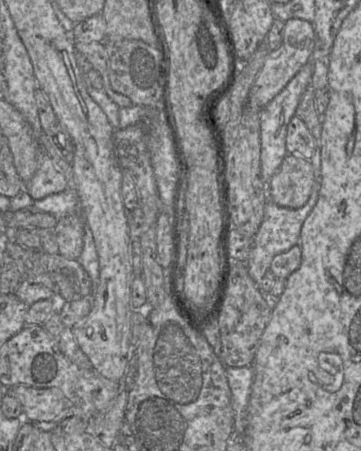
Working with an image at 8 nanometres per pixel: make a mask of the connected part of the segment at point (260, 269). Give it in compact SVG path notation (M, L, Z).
M317 141L317 148L310 162L314 168L315 182L309 200L305 205L298 209L278 206L271 201L268 201L265 205L264 217L257 233L254 235L254 244L247 261L249 275L255 282L260 282L264 274L269 271L271 262L276 255L288 251L295 245L299 245L302 225L314 208L320 193L321 156L319 141Z

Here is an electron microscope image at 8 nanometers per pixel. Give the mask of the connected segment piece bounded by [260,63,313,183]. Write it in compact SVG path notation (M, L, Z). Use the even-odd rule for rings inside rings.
M307 63L261 111L260 111L260 141L261 141L261 172L264 182L271 177L280 167L284 158L288 155L286 149L287 126L295 116L303 92L310 86L313 74L312 63Z

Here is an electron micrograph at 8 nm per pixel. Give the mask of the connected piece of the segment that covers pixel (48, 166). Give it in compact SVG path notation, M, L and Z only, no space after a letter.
M43 152L38 169L26 185L26 193L36 201L61 193L69 187L68 178L55 166L53 160Z

